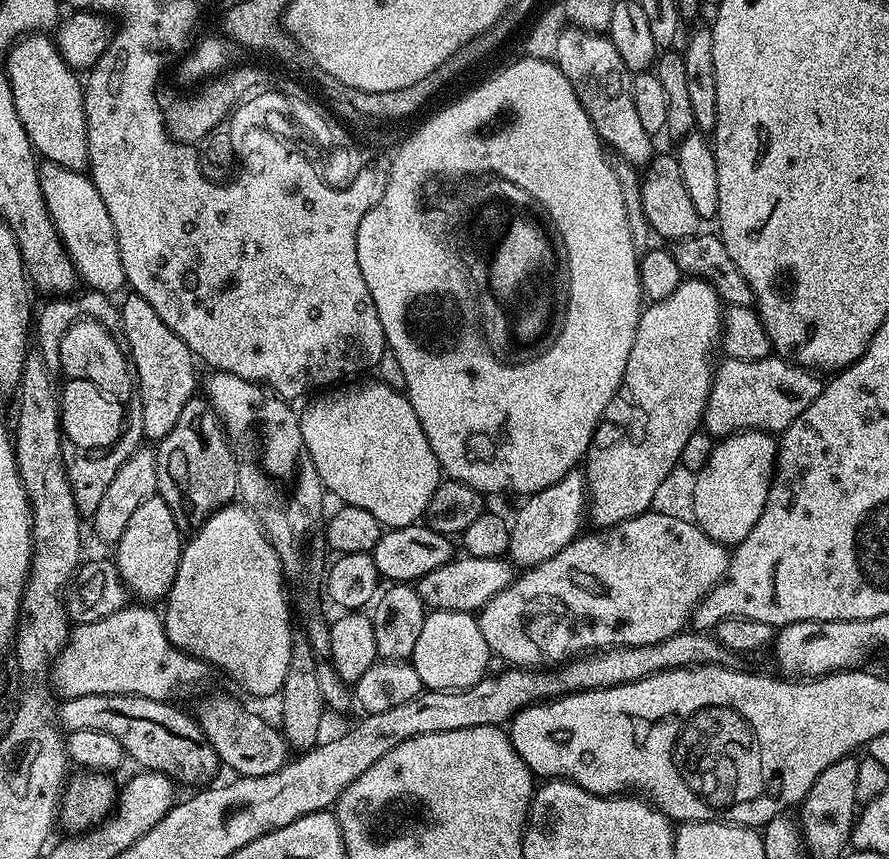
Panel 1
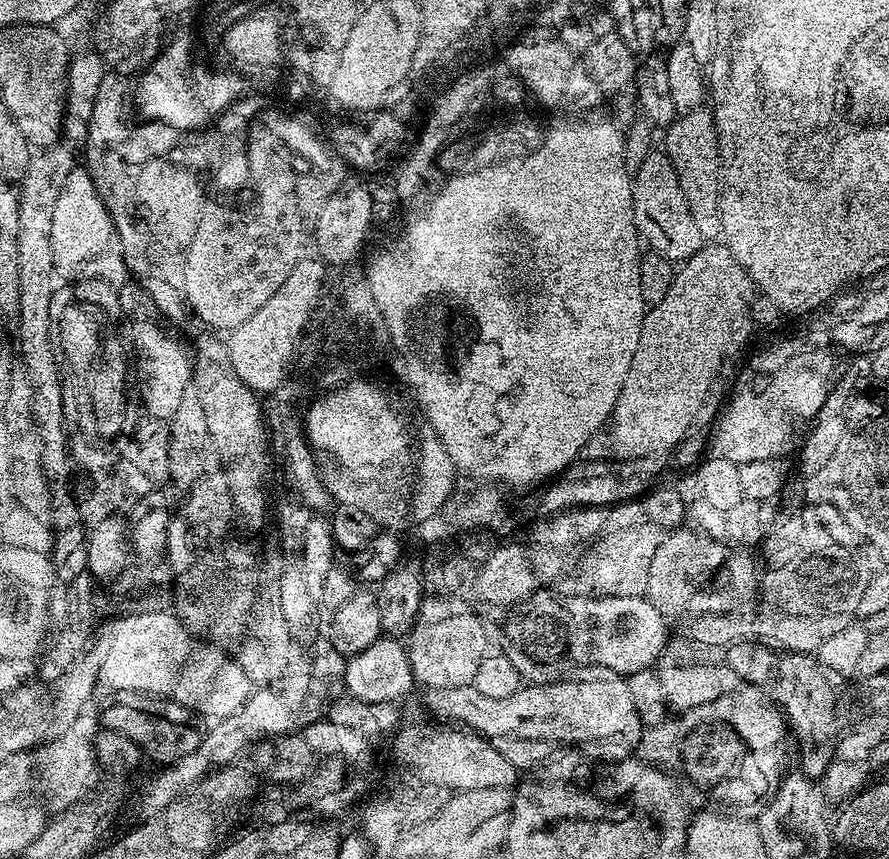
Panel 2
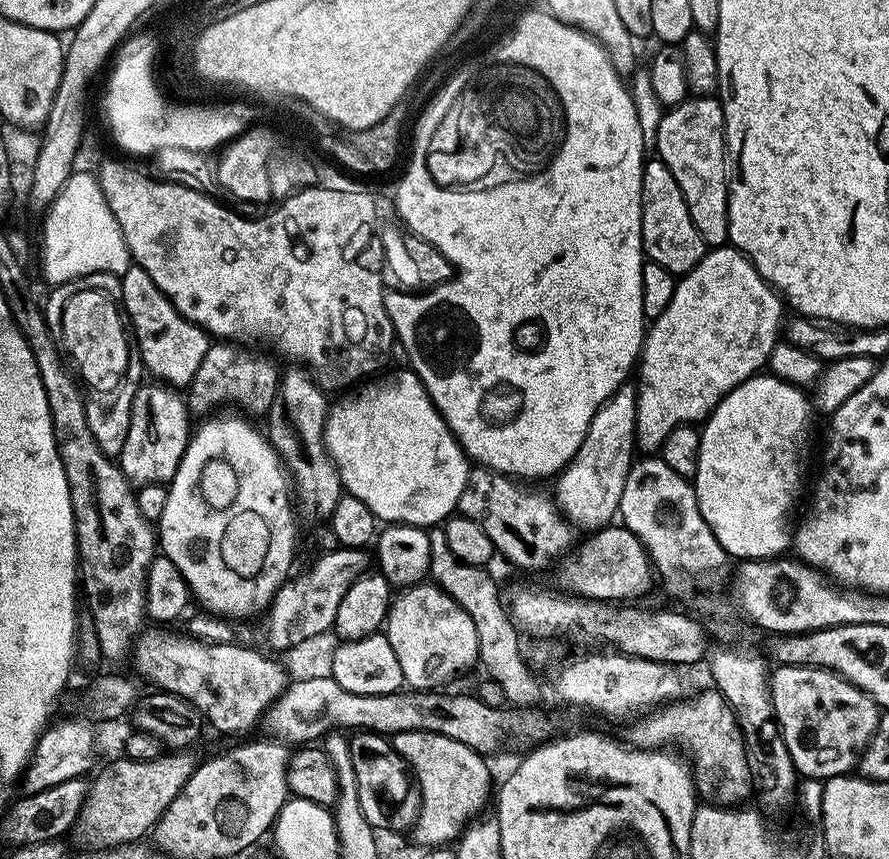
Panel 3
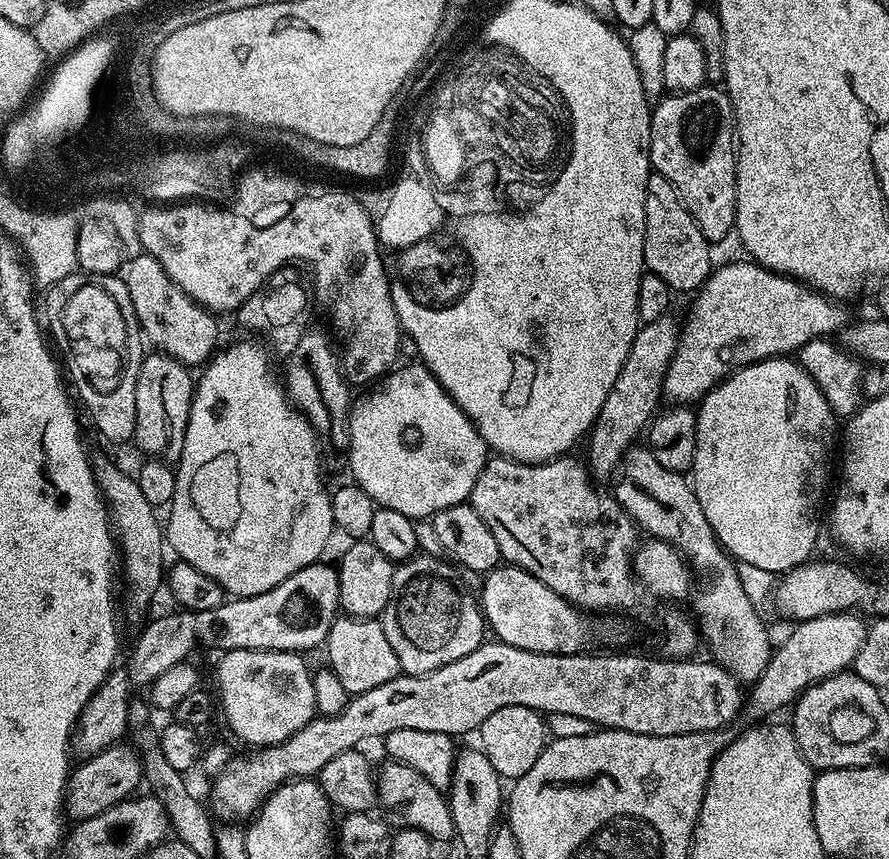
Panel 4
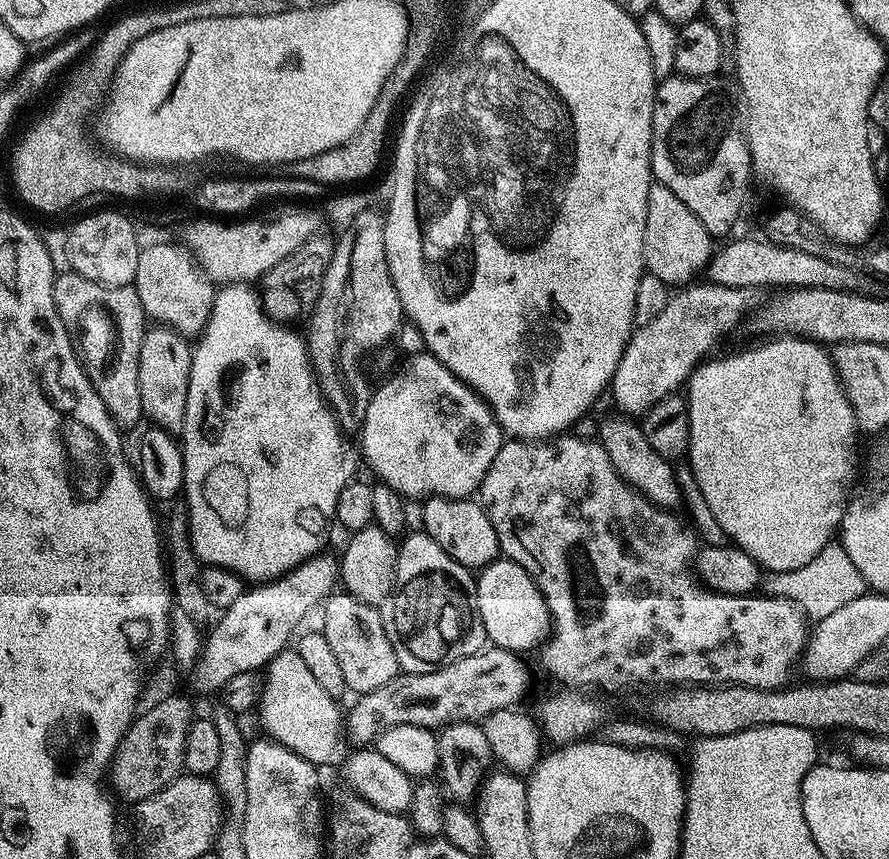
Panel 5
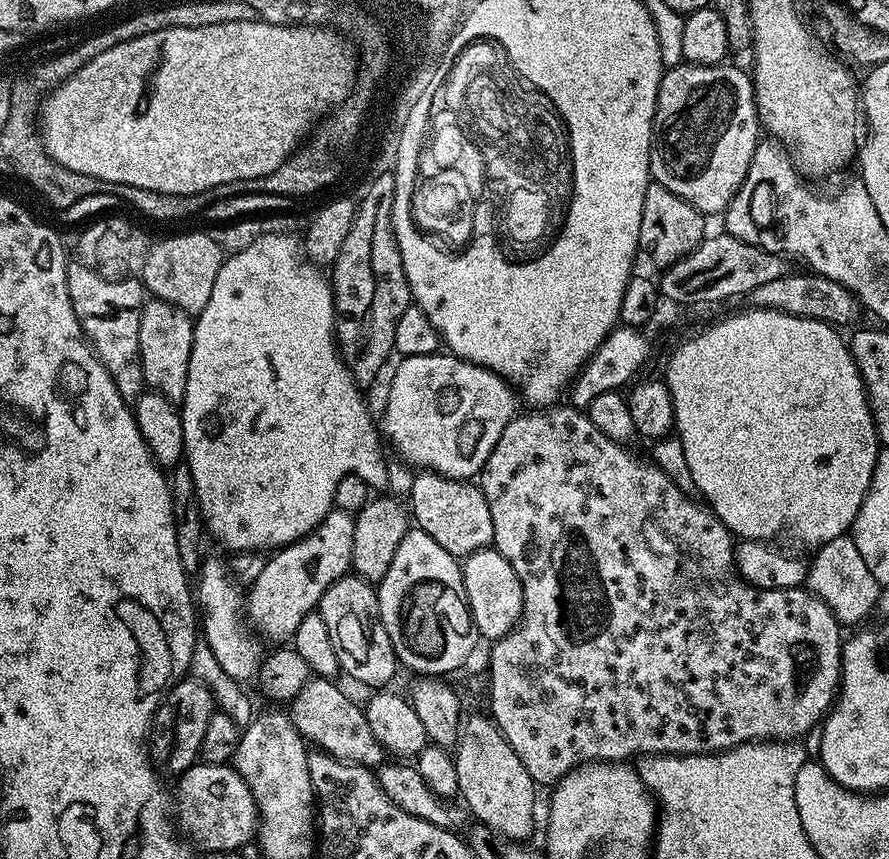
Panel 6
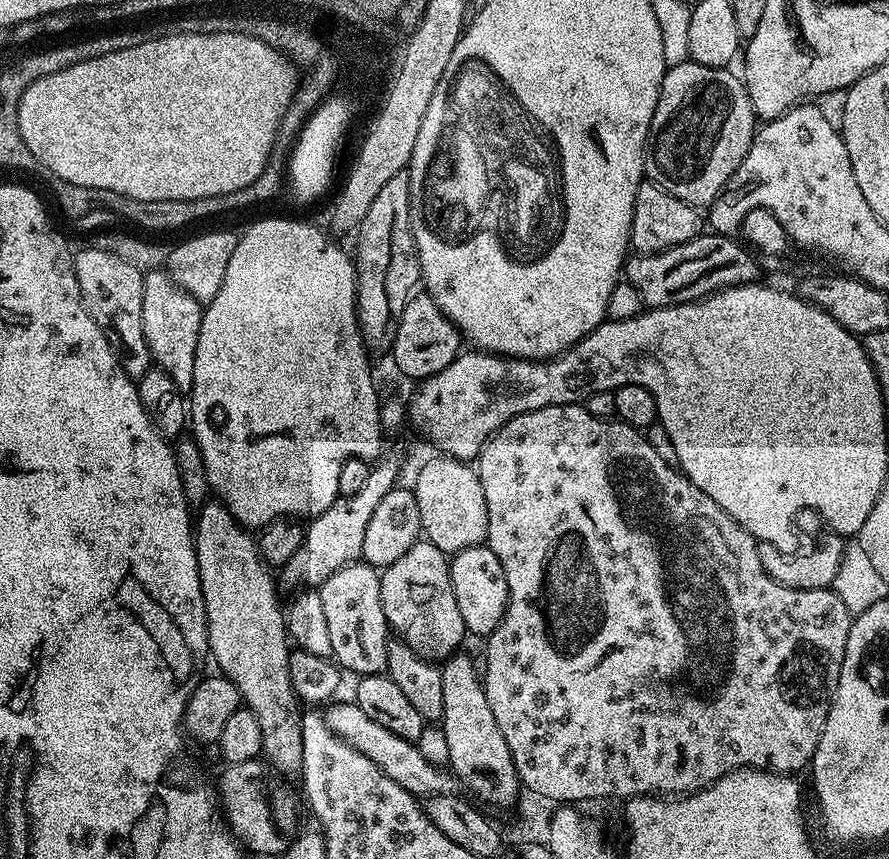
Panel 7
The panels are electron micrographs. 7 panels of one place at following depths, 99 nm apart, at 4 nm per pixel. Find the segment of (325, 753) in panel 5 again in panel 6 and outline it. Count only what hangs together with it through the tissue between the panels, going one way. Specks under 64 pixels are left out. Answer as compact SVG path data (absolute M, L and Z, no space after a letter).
M323 678L310 679L296 699L291 701L290 715L294 726L309 745L330 753L336 760L361 764L363 768L379 769L386 760L384 747L374 738L374 730L370 730L364 708L356 705L338 685Z

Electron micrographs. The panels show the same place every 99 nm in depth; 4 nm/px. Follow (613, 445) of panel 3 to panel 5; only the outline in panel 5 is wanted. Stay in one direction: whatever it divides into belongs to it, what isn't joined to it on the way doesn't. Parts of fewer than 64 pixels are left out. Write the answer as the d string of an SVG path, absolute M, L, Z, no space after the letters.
M693 282L679 290L673 291L668 297L666 307L658 318L639 325L628 340L626 350L618 362L618 370L614 370L610 385L610 396L617 404L619 411L629 418L642 418L654 406L654 402L662 402L662 398L679 393L687 385L689 376L709 355L708 351L719 342L722 335L751 317L757 308L766 300L765 289L762 288L731 288L711 282Z

